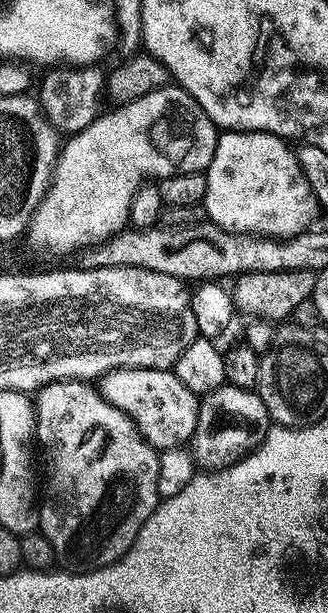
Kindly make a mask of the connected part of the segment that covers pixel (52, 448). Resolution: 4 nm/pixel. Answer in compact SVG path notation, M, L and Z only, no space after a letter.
M63 380L61 382L50 382L42 387L36 394L36 409L38 411L38 432L36 435L37 445L46 453L46 495L41 495L40 509L38 512L38 525L40 533L52 544L55 555L66 562L71 562L71 567L79 571L99 570L105 566L110 566L123 558L128 552L128 548L136 540L140 528L152 516L152 512L159 504L158 489L156 488L156 476L158 475L159 451L146 443L141 432L134 427L134 422L120 408L108 404L97 389L94 390L89 381L86 380Z

